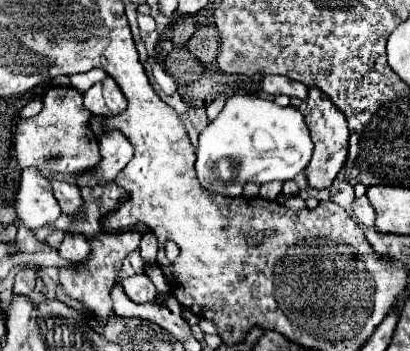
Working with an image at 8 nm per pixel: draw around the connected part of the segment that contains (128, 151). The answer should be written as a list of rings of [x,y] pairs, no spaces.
[[[118,131],[102,133],[98,139],[98,147],[100,147],[102,159],[88,173],[84,171],[84,173],[76,175],[78,187],[94,187],[94,185],[112,183],[116,179],[116,175],[130,163],[132,155],[134,155],[130,141],[126,141],[124,135]]]

